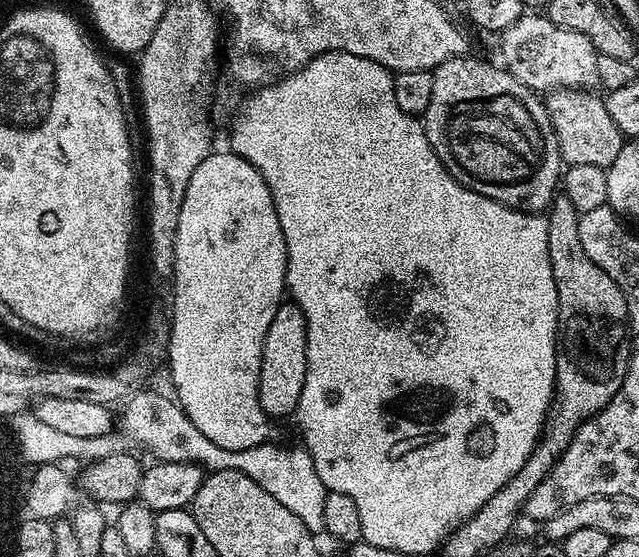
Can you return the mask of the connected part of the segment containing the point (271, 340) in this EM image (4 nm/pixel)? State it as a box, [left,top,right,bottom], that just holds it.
[258,302,308,418]

